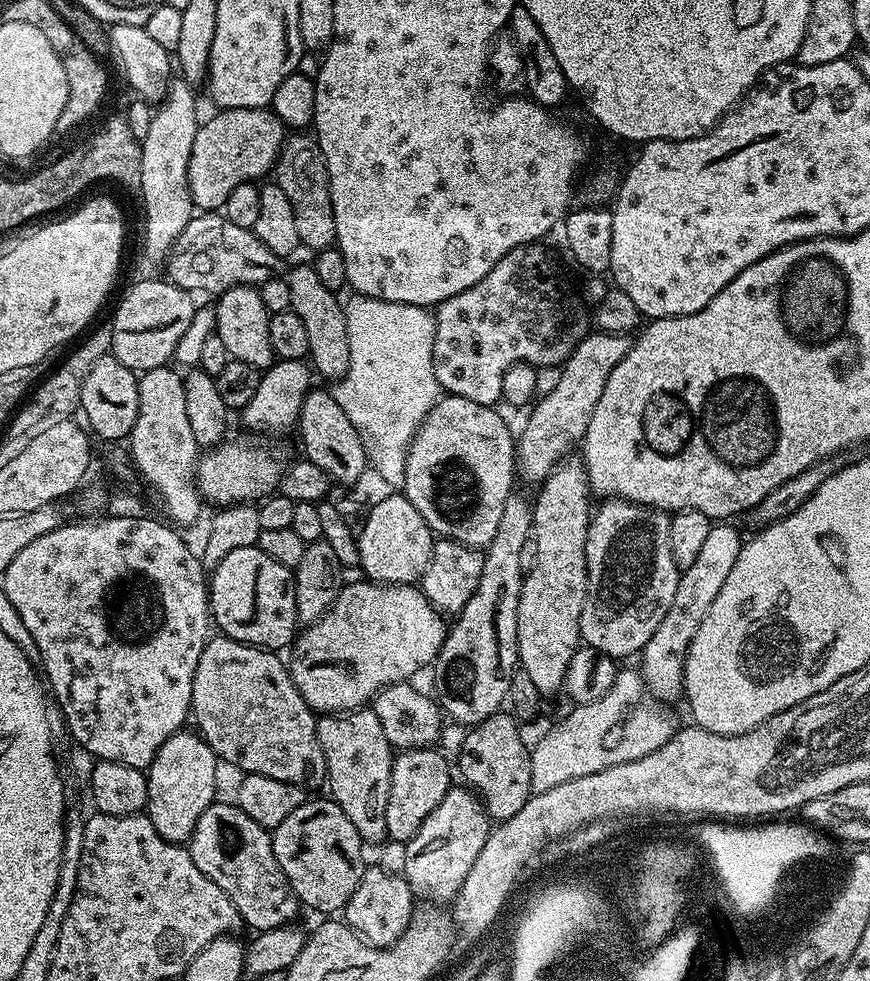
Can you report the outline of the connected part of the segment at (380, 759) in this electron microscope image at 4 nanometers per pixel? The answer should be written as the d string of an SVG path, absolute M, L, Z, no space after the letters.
M368 706L358 708L354 712L324 714L316 721L316 733L324 751L326 781L328 780L328 788L332 791L329 792L331 799L335 800L338 806L342 806L342 814L346 814L346 818L354 822L354 830L358 830L361 841L380 839L383 841L388 834L386 802L390 802L390 774L394 749L382 730L382 722L378 722L378 714L374 714Z

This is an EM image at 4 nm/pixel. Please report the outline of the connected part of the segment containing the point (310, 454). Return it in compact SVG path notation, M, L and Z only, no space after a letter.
M309 391L308 396L302 402L302 410L298 421L298 433L300 432L300 444L304 447L303 455L314 466L319 466L328 475L329 481L340 484L356 484L363 474L364 468L369 467L368 455L364 452L364 443L354 430L354 422L346 418L342 406L332 397L331 391Z

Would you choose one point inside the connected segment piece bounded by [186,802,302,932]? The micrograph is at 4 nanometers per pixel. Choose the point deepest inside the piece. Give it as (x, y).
(230, 848)

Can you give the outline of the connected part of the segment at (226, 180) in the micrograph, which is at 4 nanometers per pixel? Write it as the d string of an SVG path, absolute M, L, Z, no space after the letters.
M226 108L215 114L197 127L194 150L190 150L188 189L193 205L200 210L223 209L234 186L269 175L286 139L283 122L268 108Z

